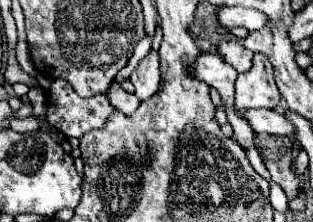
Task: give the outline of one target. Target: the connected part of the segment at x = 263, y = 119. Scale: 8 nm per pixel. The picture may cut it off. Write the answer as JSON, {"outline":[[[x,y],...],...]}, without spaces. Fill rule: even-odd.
{"outline":[[[255,108],[255,110],[243,110],[241,114],[243,120],[257,132],[257,134],[281,134],[293,138],[293,126],[289,120],[285,120],[283,114],[277,110],[265,110],[265,108]]]}

